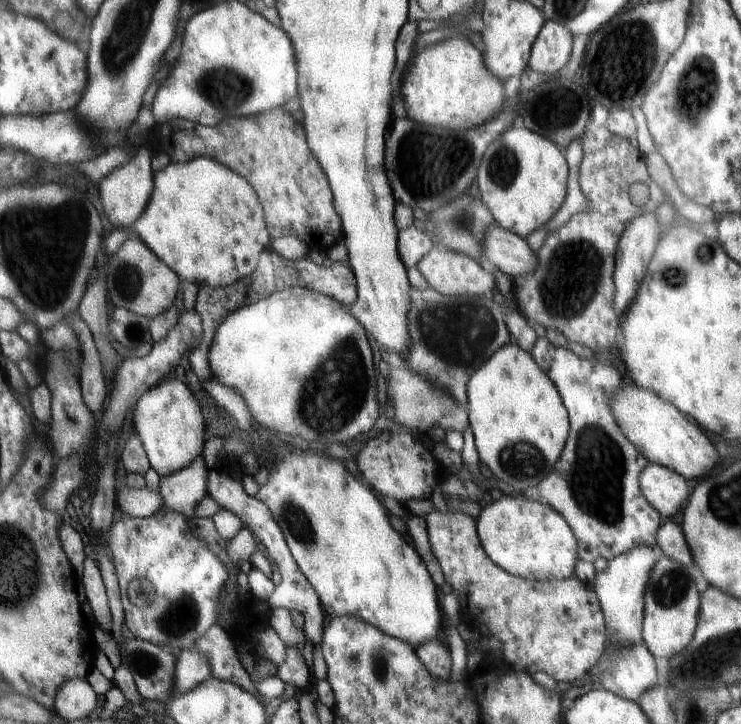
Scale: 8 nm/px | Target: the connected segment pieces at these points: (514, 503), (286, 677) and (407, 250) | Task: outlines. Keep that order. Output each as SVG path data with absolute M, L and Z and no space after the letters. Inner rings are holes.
M504 494L500 500L492 501L480 511L476 518L476 527L485 553L510 574L535 581L564 580L575 576L579 546L577 538L563 516L551 506L531 501L522 494L515 497Z
M295 645L285 647L286 656L284 662L277 667L277 675L282 682L292 684L296 690L306 688L312 680L311 671L305 663L309 661L309 655L304 649L298 649Z
M414 225L400 229L399 254L406 267L412 268L422 261L422 258L432 249L430 235L425 228L416 228Z

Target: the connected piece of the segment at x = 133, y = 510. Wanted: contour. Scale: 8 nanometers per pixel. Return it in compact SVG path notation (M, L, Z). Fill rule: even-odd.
M128 486L122 488L116 496L116 505L130 517L153 517L160 508L167 509L161 490L154 492L150 487L137 489Z

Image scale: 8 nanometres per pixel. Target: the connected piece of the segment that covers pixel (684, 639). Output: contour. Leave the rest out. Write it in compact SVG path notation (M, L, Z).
M661 554L645 593L644 644L655 658L670 660L685 649L694 637L699 621L701 598L696 592L696 580L682 563Z

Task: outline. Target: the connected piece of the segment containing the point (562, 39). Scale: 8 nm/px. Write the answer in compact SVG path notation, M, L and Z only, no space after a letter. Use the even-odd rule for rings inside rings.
M546 20L535 44L528 71L536 74L558 74L569 62L572 32L564 23Z

